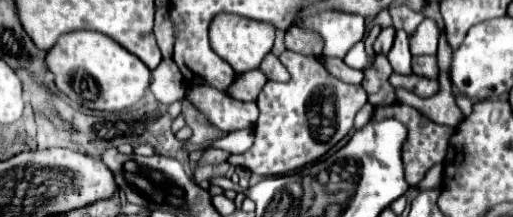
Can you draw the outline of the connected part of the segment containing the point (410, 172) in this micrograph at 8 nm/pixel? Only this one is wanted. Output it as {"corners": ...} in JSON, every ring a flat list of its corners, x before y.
{"corners":[[394,103,394,105,388,105,388,107,376,107,372,119,384,119,384,117,396,117,402,123,406,123,406,127,408,127,408,139,406,139,404,149,402,149,402,161,404,161,404,169,406,169,404,173,406,173,406,181,410,185,418,185,424,179,424,175,436,163,444,161,446,149,448,149,448,139,454,133,454,129,432,123,428,117,420,115,418,109,414,109,410,105,404,105,404,103]]}

